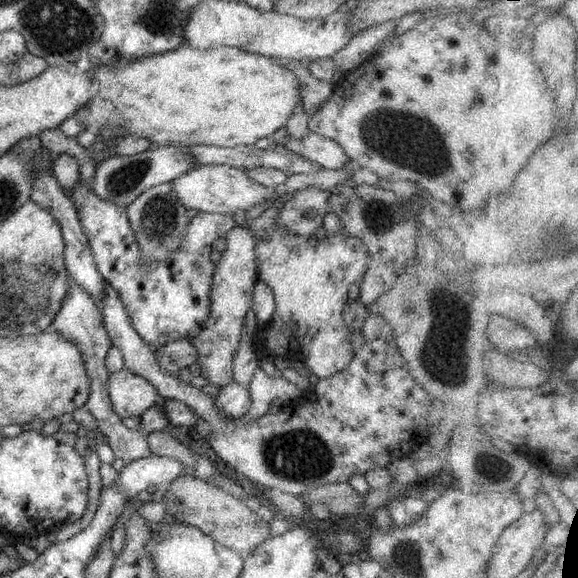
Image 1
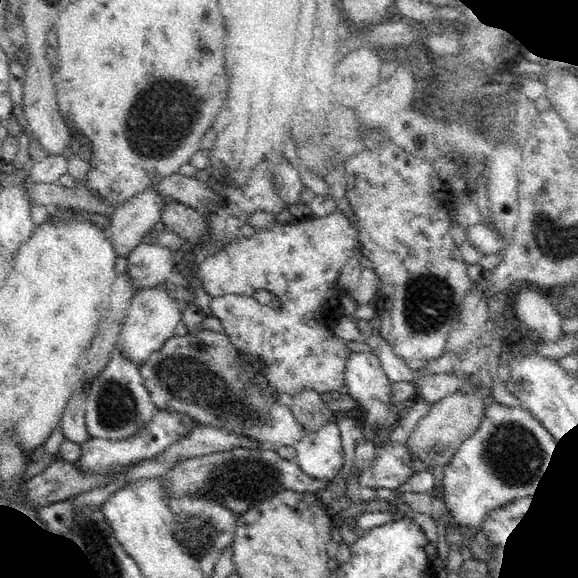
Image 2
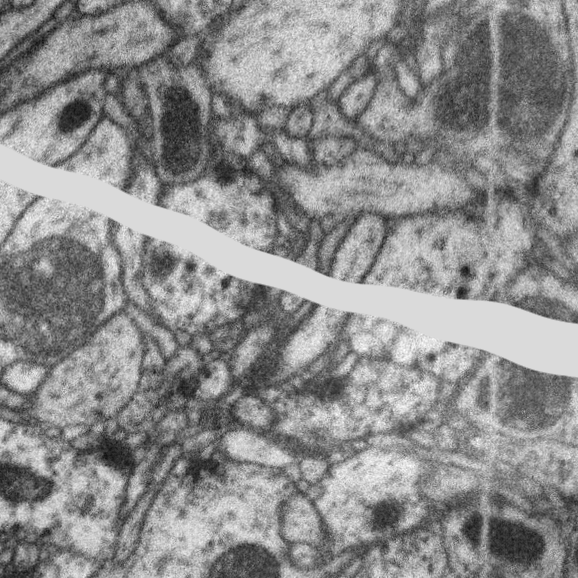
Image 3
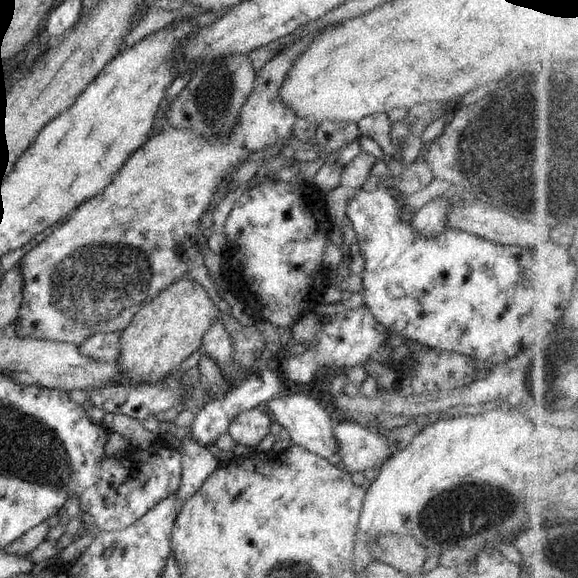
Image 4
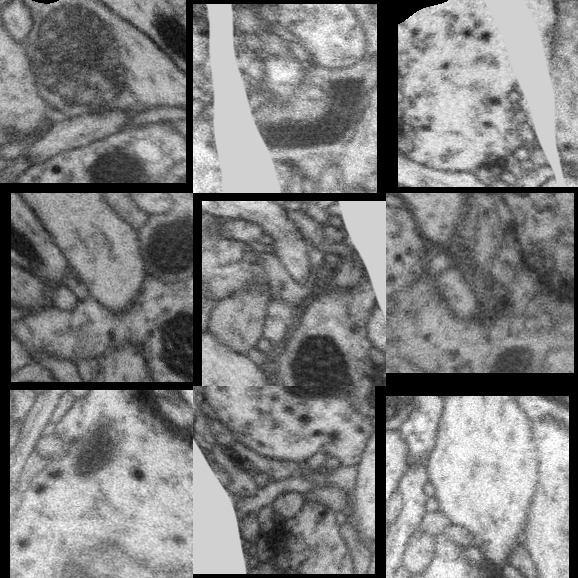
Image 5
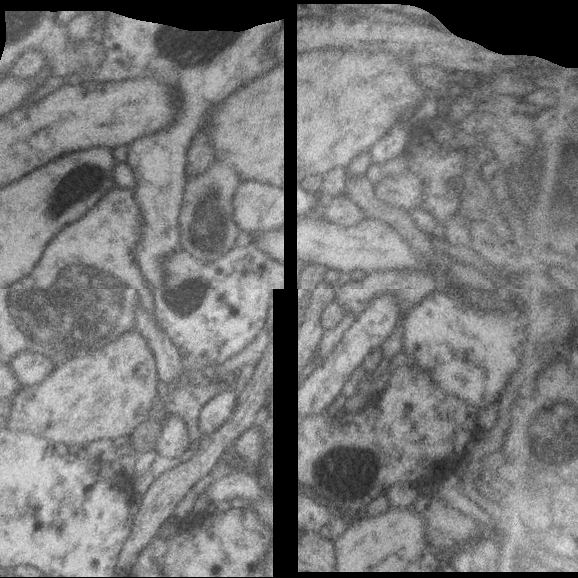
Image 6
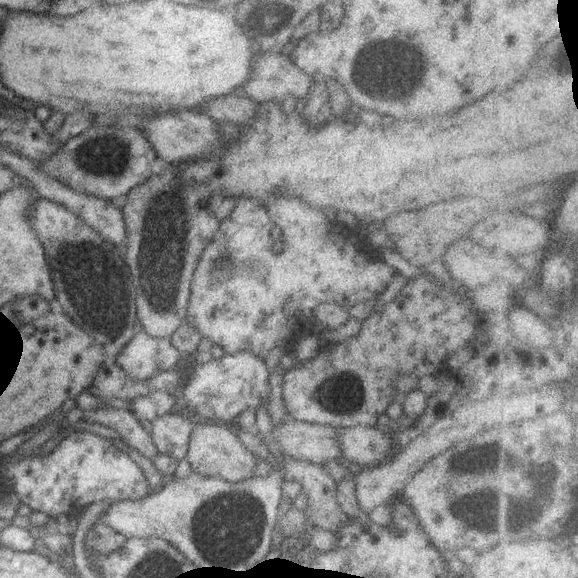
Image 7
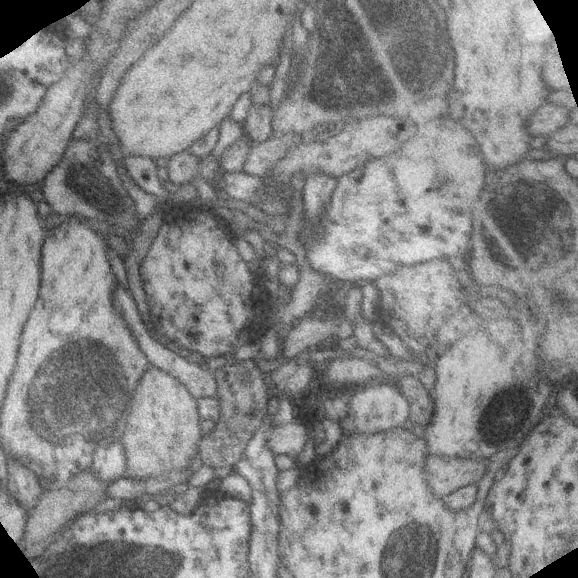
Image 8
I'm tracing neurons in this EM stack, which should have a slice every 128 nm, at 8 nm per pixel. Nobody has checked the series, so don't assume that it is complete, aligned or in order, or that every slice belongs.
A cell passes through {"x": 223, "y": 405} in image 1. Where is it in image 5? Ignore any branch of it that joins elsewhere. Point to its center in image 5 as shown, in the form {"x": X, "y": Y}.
{"x": 382, "y": 330}

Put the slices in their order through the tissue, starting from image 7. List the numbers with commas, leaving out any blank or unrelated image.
7, 2, 1, 5, 6, 3, 8, 4

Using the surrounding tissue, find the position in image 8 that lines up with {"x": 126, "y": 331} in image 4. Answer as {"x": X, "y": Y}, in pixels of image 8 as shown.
{"x": 128, "y": 423}

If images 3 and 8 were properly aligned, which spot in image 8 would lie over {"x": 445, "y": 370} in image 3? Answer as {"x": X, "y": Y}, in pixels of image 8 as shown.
{"x": 452, "y": 248}

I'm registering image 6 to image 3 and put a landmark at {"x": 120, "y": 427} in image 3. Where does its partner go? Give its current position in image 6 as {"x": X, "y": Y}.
{"x": 130, "y": 442}

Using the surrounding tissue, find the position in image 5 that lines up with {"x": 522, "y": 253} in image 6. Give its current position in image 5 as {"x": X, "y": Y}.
{"x": 14, "y": 507}

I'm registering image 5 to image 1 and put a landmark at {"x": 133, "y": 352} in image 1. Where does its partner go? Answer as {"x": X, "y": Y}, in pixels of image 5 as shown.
{"x": 12, "y": 164}

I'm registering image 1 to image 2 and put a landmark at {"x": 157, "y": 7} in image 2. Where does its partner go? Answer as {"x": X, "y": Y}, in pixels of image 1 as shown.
{"x": 500, "y": 102}

